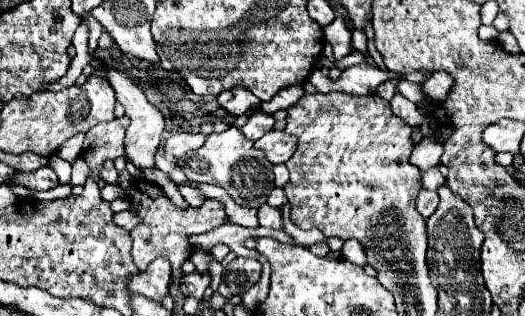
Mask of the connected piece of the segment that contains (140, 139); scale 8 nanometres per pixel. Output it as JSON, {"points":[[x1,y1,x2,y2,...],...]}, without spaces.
{"points":[[101,63,99,69,95,69,93,73,99,75,99,77,105,77,111,83,111,87,113,87,113,91,117,95,117,101,125,107,125,115,131,117,131,123,127,127,127,137,125,137,125,153,127,153,127,157,137,167,153,167,153,163,155,163,153,155,155,155,155,151,157,151,157,147,161,143,161,133,163,133,163,115,161,115,161,111,157,107,153,107,145,99,145,93,127,77,125,71,115,69,115,67,107,65,107,63]]}

